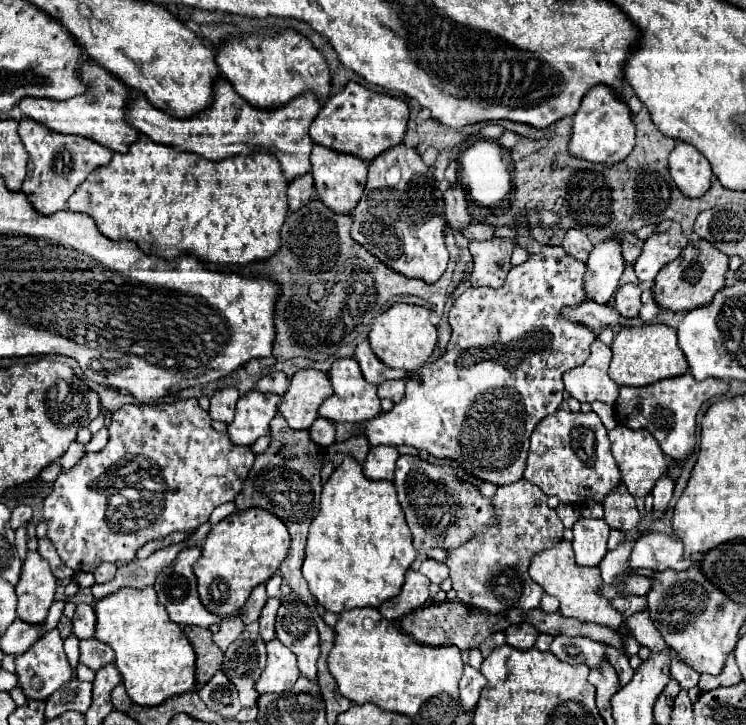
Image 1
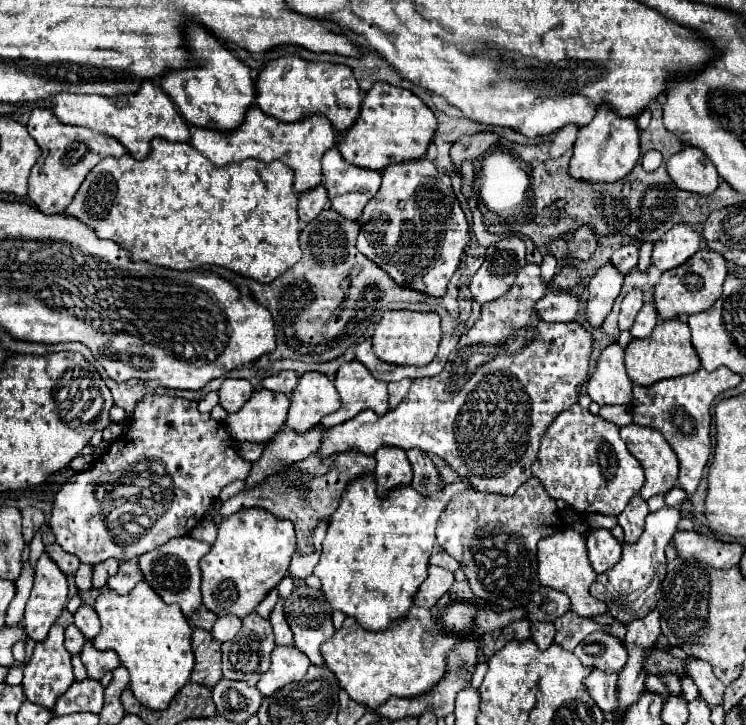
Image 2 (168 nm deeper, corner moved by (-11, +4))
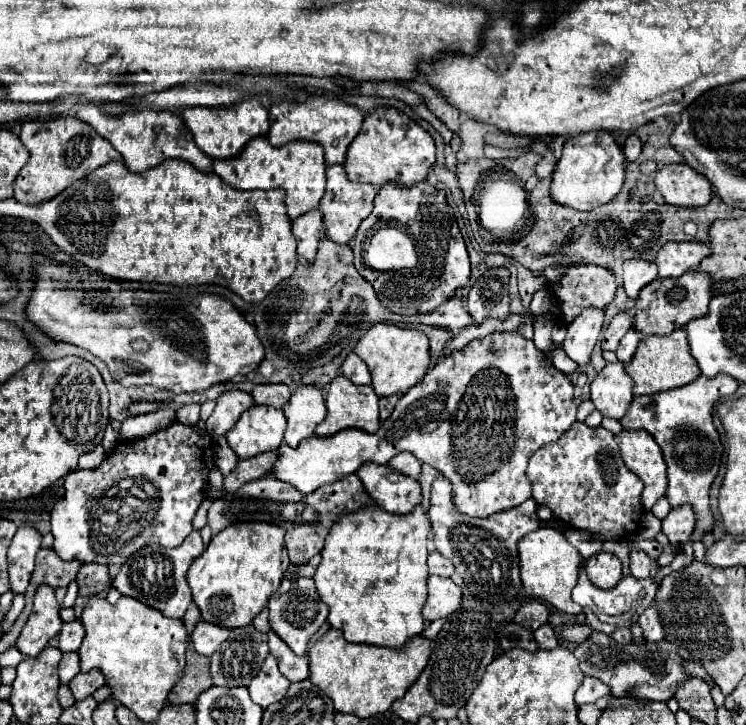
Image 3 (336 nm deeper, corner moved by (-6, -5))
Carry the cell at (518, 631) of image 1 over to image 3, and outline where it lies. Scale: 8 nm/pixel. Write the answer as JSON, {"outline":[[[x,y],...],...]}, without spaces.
{"outline":[[[549,623],[541,625],[533,635],[535,635],[535,641],[537,641],[539,649],[543,649],[543,651],[551,651],[551,649],[559,647],[557,633],[555,633],[555,629],[553,629]]]}

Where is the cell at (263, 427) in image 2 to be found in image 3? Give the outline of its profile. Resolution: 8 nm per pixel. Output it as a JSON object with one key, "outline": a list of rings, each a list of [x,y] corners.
{"outline":[[[253,405],[225,433],[229,447],[239,459],[247,459],[265,451],[275,451],[283,445],[285,415],[275,407]]]}

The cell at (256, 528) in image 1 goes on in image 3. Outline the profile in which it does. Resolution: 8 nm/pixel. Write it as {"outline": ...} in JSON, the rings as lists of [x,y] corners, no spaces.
{"outline":[[[243,521],[229,525],[211,539],[203,555],[191,563],[187,583],[203,621],[231,629],[251,623],[261,613],[269,597],[277,593],[287,567],[283,529],[265,521]]]}

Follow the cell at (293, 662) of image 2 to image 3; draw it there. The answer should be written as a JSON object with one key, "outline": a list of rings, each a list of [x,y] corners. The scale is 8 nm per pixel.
{"outline":[[[269,655],[261,671],[257,673],[257,677],[249,683],[249,693],[257,705],[269,707],[271,703],[277,703],[285,697],[285,693],[289,691],[289,685],[291,683],[279,673],[275,657]]]}

